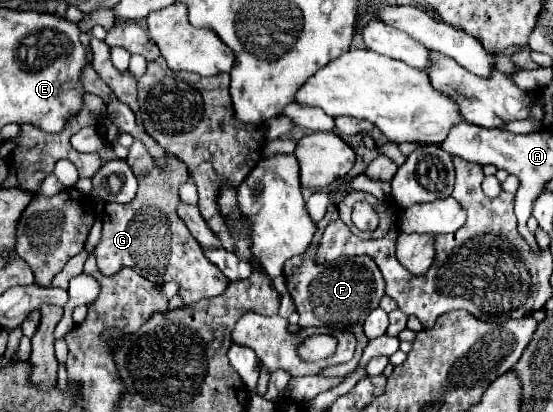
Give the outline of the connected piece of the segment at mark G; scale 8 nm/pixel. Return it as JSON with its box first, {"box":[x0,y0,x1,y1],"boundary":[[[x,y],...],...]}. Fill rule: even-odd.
{"box":[94,140,230,306],"boundary":[[[134,140],[126,162],[134,170],[148,170],[148,176],[138,178],[140,186],[132,202],[106,204],[102,218],[102,238],[94,250],[98,270],[104,276],[112,276],[120,268],[128,266],[156,284],[174,280],[180,284],[180,296],[184,298],[184,306],[194,304],[202,298],[222,294],[230,280],[212,262],[206,260],[202,246],[196,242],[196,238],[192,238],[192,234],[176,214],[176,206],[180,202],[178,186],[188,180],[186,166],[178,158],[168,156],[166,172],[160,172],[154,166],[148,150],[138,140]]]}

